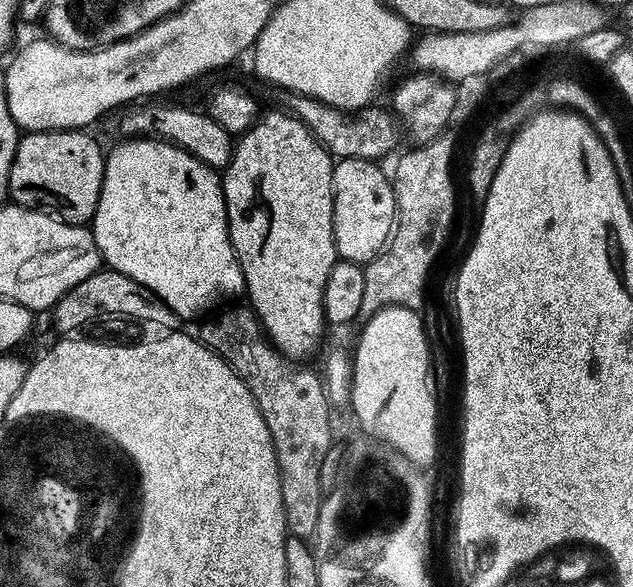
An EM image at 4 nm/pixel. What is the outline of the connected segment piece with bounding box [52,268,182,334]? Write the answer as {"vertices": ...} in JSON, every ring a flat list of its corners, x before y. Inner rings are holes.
{"vertices":[[102,268,76,284,68,293,64,293,52,309,54,322,62,334,75,333,72,331,104,315,118,318,123,312,133,321,145,320,148,324,164,328,160,330,176,330,182,324,180,316,174,314,174,310,170,310,170,306,166,306,166,302,159,300,149,288,143,288,134,282,134,278,109,268]]}

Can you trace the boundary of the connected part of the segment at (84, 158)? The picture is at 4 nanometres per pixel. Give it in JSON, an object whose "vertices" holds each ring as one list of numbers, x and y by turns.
{"vertices":[[69,130,66,132,24,132,17,139,16,153,14,154,14,162,10,166,10,178,8,179,8,196,11,203,20,205,21,208,38,208,47,210,64,220,66,223,87,225,91,221,92,215,96,212,98,206,98,198,102,190,102,182,104,181,104,162,106,159,105,149,100,149,100,144,89,133,84,130]]}

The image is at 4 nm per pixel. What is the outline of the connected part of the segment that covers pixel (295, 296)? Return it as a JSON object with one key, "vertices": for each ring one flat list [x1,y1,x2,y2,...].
{"vertices":[[287,111,268,112,259,117,256,124,248,132,241,135,235,141,232,152,232,160,228,167,223,169,222,183,224,185,224,201,228,211,228,233,232,239,232,245,236,251,238,262,242,266,244,275,244,287,246,289,247,303,253,312,260,319,260,325,268,334,273,346,279,350,283,356,289,360,297,362,307,361,307,356,312,356,316,352,316,347,320,344,320,339,324,336,326,321,324,317,324,292,328,290,328,280,331,278,331,270,338,261,336,250,336,239,332,229,332,166,334,160,329,155,327,149,316,140,314,134,298,119]]}

